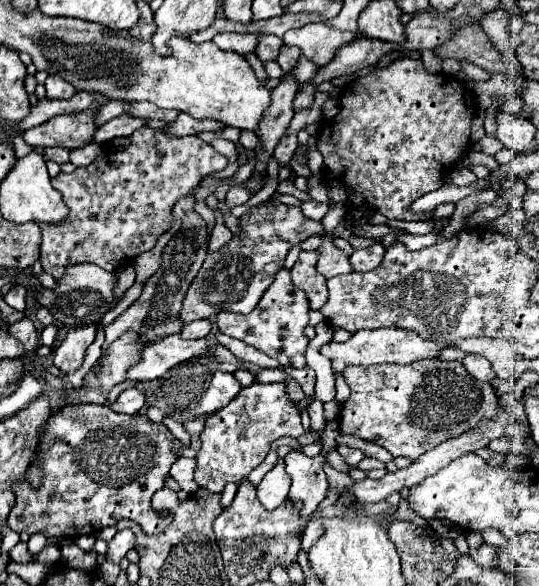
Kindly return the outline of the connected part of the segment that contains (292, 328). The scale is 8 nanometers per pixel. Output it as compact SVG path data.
M280 269L274 283L262 295L258 307L248 315L230 315L226 311L216 315L218 329L230 337L236 337L258 351L264 351L268 357L276 359L282 367L290 369L304 369L304 351L308 345L308 337L304 335L304 327L308 325L308 299L306 293L294 287L290 279L290 269Z

